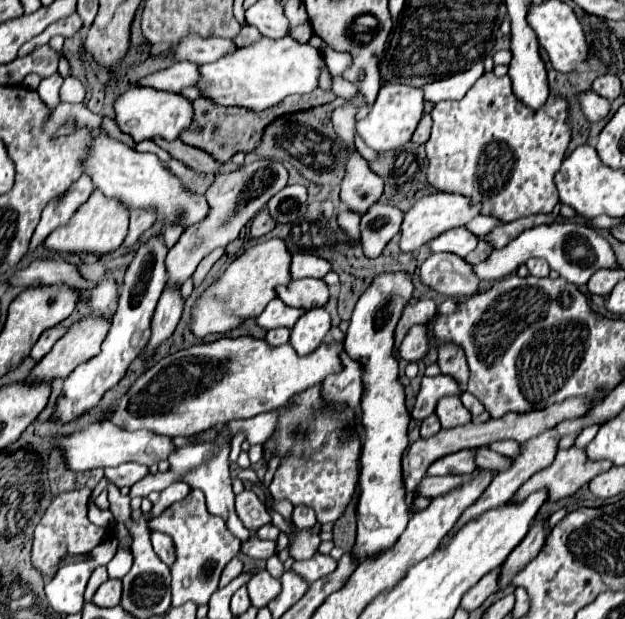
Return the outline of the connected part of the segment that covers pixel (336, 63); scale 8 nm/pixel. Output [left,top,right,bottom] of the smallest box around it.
[309,34,352,76]

